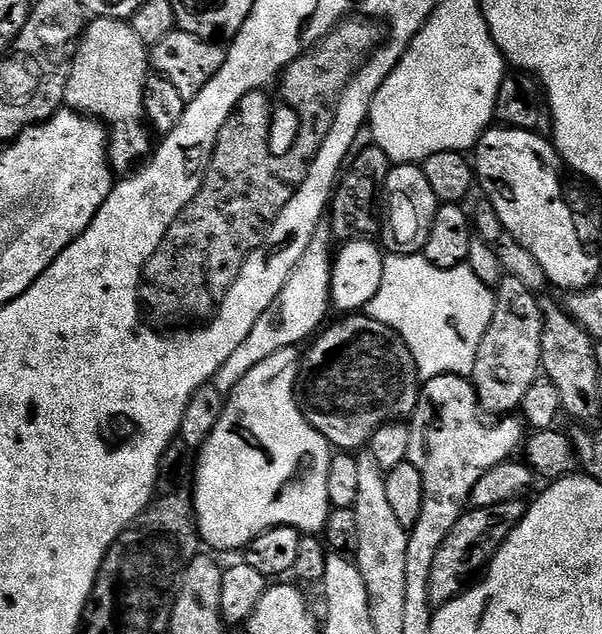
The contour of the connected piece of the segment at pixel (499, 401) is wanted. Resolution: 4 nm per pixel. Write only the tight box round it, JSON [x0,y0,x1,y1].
[469,275,544,416]

